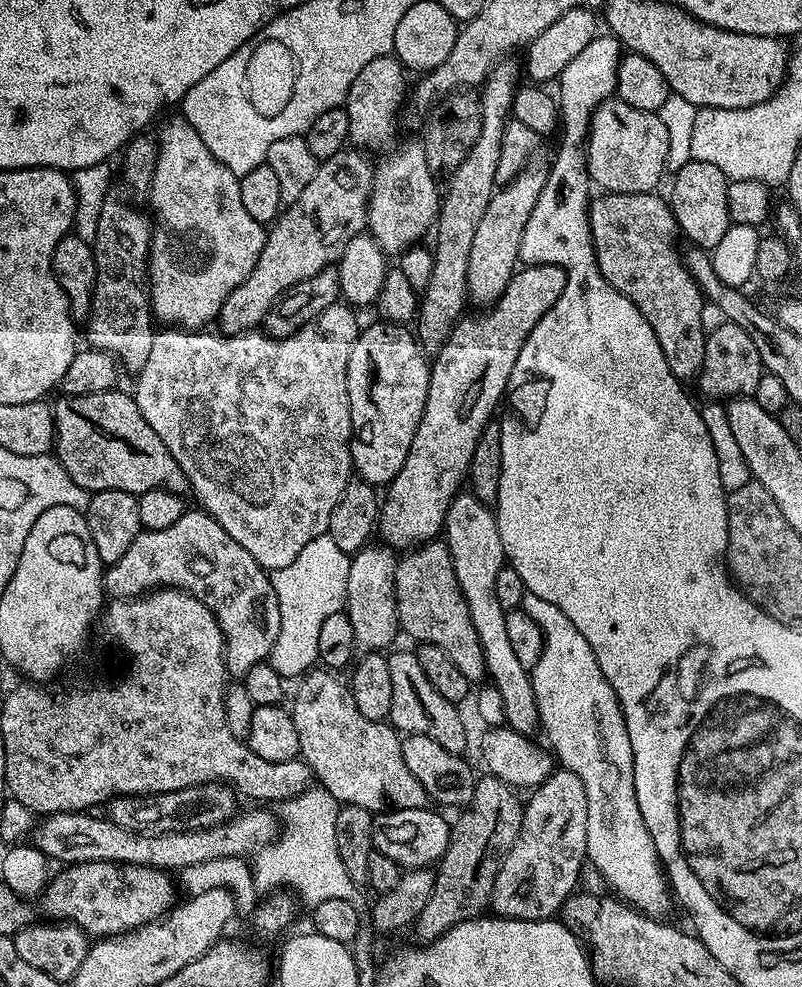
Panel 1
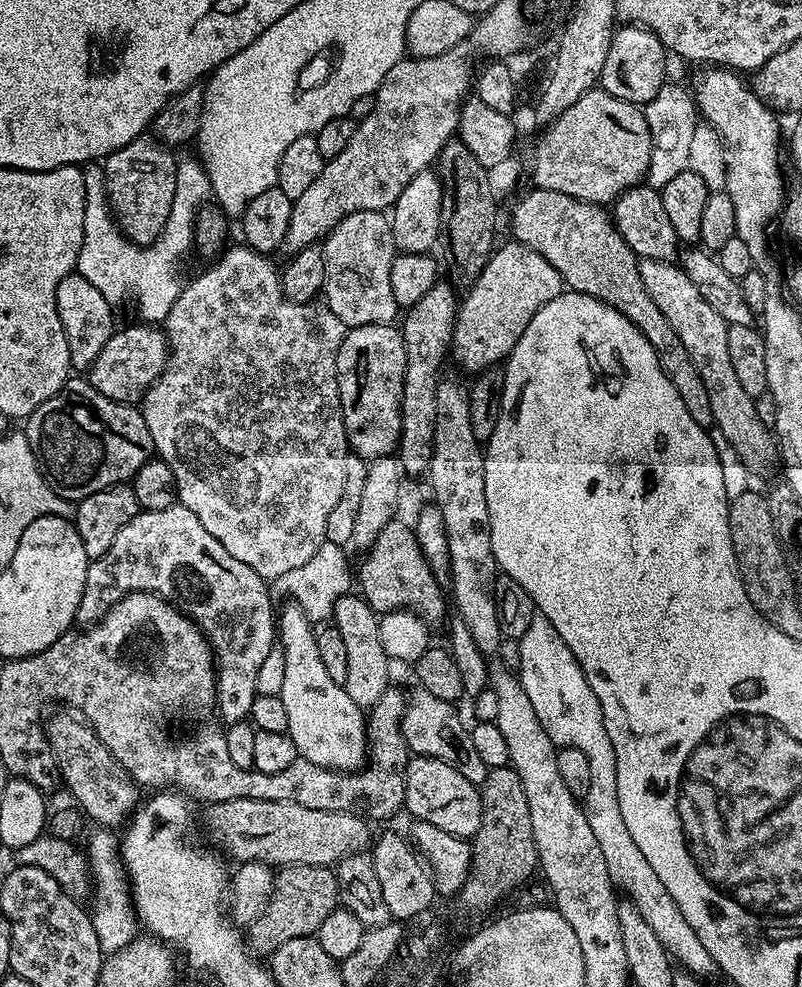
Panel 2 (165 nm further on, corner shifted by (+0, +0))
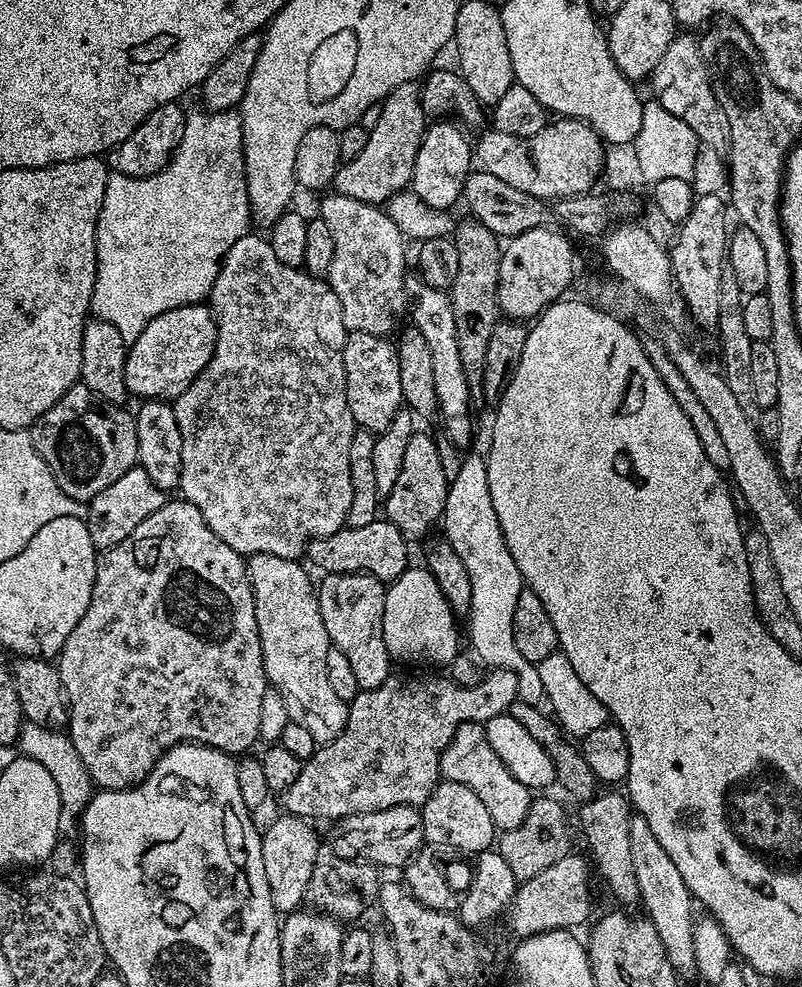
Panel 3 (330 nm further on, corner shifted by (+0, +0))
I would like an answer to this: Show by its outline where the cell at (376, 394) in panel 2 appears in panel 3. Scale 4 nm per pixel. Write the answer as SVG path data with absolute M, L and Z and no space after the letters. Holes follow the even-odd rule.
M348 332L344 346L344 377L346 378L346 402L352 421L363 431L379 434L390 426L392 419L402 411L404 400L404 376L400 373L400 356L390 339L374 333Z

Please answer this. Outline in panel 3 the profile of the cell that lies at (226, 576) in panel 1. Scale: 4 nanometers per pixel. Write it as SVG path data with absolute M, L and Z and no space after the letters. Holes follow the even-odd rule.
M183 498L169 499L162 510L154 510L154 514L150 514L150 518L141 522L127 538L122 538L118 546L103 549L96 561L90 606L86 606L86 614L82 614L78 626L70 630L70 638L66 638L58 657L58 667L68 709L67 735L72 737L74 750L78 750L78 758L82 758L86 770L91 774L93 785L101 789L123 790L143 784L156 761L176 744L205 744L207 748L216 748L229 754L246 751L252 743L260 740L262 694L270 685L264 675L262 642L258 634L245 557L226 546L226 542L222 542L222 538L218 538L218 534L206 526L198 506Z

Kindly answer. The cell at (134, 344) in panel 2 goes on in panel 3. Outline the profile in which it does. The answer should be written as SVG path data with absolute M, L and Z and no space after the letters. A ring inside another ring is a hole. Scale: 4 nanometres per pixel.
M203 303L187 304L158 314L127 345L124 357L124 385L134 397L145 400L167 400L180 396L194 382L212 356L216 342L216 321Z

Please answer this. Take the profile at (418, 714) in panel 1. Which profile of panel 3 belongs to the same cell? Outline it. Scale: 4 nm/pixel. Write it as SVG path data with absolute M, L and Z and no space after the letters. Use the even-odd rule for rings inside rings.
M467 723L457 726L450 742L440 752L440 775L445 780L458 782L474 790L482 806L490 810L490 818L500 830L507 830L522 823L534 799L530 789L515 780L514 774L490 748L479 724Z

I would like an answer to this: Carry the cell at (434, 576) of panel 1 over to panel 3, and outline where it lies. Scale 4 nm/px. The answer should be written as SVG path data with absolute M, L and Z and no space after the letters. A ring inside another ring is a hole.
M386 518L370 522L370 526L343 527L322 539L309 541L307 559L322 569L323 573L367 572L381 582L399 578L410 567L406 537Z

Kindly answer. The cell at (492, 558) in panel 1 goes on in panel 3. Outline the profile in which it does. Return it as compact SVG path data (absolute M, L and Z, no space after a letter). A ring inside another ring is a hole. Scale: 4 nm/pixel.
M421 283L420 289L410 296L412 324L420 331L424 339L424 348L428 351L428 372L432 375L432 392L436 395L436 404L440 407L440 424L444 427L444 436L456 448L464 448L472 440L472 400L474 394L468 389L466 370L462 370L462 360L458 355L458 334L454 334L454 306L447 291L431 288Z

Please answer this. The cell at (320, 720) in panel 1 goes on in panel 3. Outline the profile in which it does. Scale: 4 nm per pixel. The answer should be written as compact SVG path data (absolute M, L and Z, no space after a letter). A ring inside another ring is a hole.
M260 554L247 557L248 581L252 587L254 614L262 642L264 675L276 689L289 721L306 726L318 742L338 738L348 721L348 704L330 687L326 678L326 654L330 641L322 622L314 580L304 573L303 563Z

